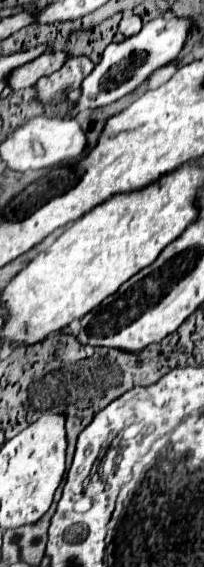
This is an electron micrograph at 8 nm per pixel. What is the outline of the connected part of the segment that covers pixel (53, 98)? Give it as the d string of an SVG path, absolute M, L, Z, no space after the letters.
M87 55L71 57L63 63L63 67L43 79L37 81L37 101L41 103L57 103L59 99L67 97L67 91L79 89L83 79L93 71L95 64Z

